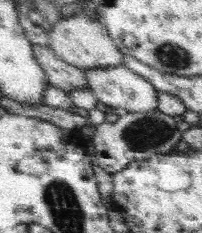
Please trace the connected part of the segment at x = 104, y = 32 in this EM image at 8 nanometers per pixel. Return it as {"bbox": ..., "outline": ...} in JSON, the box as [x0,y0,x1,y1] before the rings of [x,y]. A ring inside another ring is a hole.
{"bbox":[50,17,124,69],"outline":[[[70,17],[62,19],[54,25],[50,33],[50,49],[56,51],[56,55],[80,69],[86,67],[108,67],[108,65],[124,65],[124,53],[116,47],[112,37],[108,35],[108,29],[102,23],[96,23],[90,17]]]}

